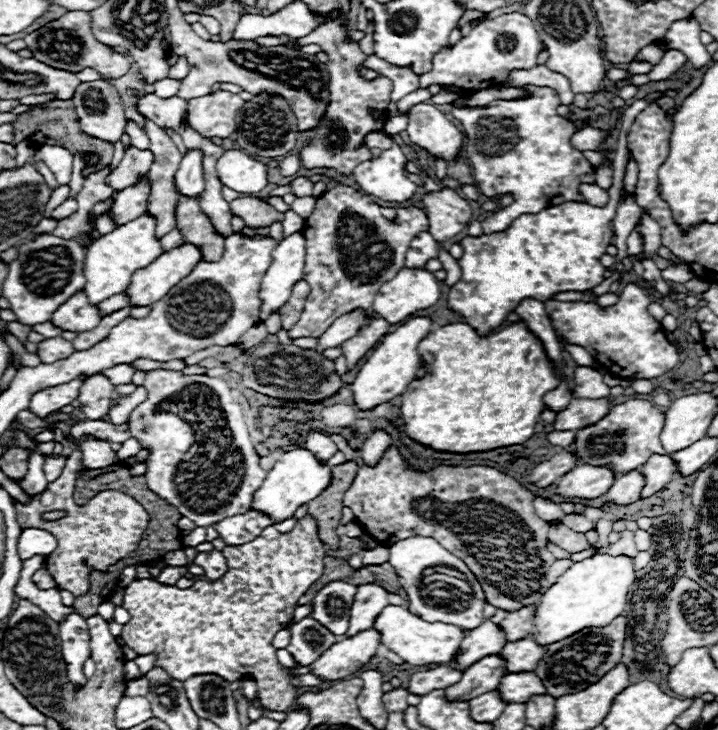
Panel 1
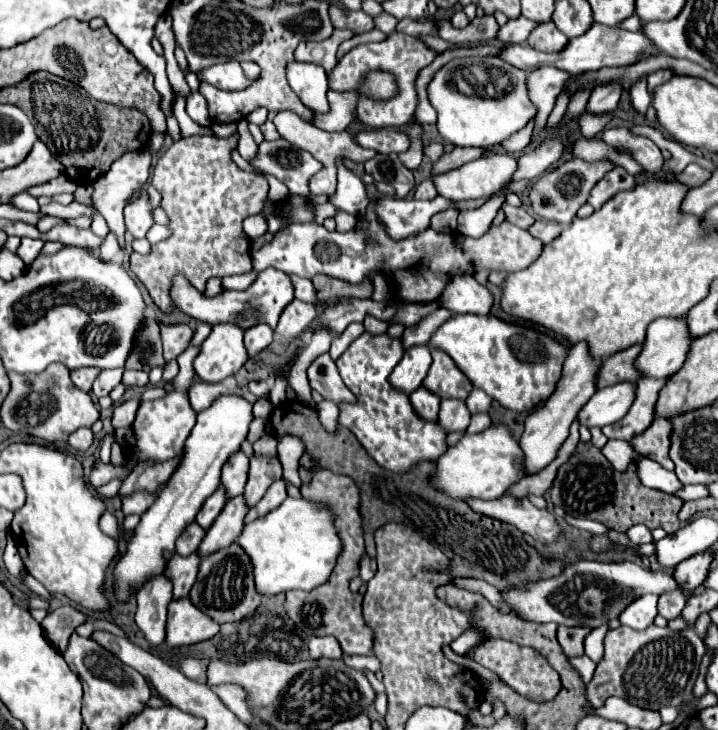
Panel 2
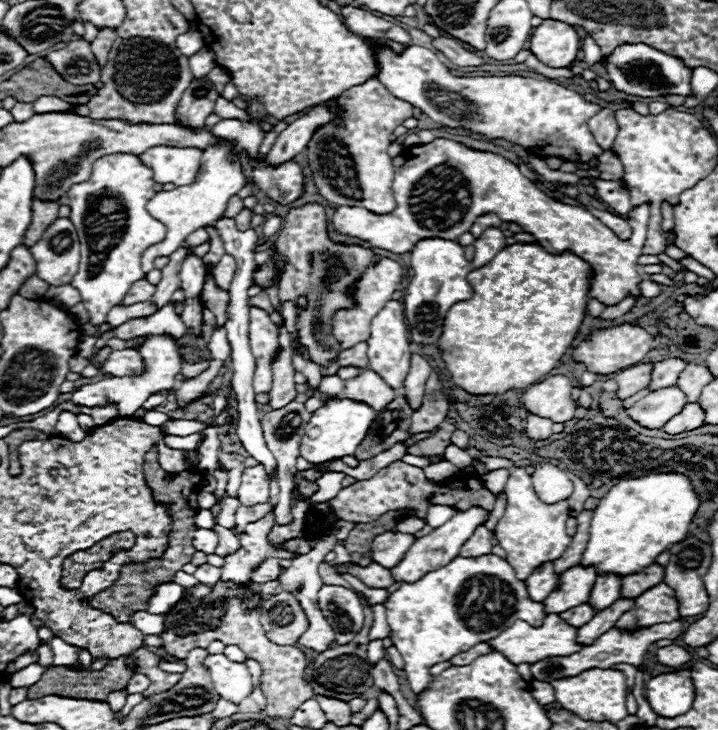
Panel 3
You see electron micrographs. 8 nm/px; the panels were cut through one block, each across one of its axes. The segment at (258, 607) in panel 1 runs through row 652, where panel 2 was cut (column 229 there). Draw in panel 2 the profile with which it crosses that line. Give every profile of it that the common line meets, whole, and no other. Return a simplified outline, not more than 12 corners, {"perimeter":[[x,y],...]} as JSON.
{"perimeter":[[188,136],[158,158],[172,236],[130,270],[170,314],[172,278],[252,270],[242,220],[268,180],[238,136]]}

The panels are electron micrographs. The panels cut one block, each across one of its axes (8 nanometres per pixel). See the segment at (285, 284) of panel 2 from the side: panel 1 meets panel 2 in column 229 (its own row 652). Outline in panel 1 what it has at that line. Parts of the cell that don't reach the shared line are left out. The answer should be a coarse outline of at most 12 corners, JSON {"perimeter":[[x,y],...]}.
{"perimeter":[[312,616],[288,630],[288,652],[312,664],[338,638]]}

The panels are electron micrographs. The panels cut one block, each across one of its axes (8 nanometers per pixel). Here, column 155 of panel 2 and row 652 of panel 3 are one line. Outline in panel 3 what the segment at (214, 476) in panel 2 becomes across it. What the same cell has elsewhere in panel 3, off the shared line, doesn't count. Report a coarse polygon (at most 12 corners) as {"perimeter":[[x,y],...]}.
{"perimeter":[[560,614],[534,628],[516,620],[492,638],[514,664],[580,652]]}

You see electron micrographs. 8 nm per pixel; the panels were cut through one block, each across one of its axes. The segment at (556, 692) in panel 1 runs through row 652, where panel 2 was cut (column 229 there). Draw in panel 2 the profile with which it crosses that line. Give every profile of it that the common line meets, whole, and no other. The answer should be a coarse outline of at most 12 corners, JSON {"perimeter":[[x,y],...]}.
{"perimeter":[[238,542],[204,556],[192,604],[220,624],[262,602]]}

